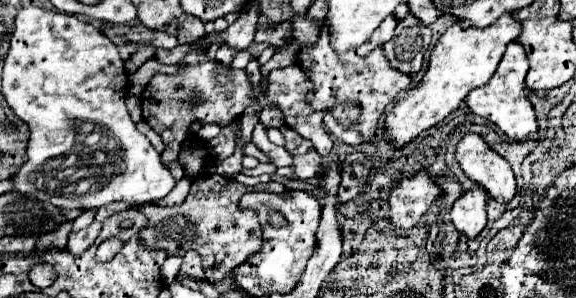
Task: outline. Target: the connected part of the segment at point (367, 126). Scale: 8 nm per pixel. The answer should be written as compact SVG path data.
M321 36L321 40L317 40L317 44L313 44L313 48L305 48L305 52L301 52L297 62L315 86L315 90L309 92L309 102L313 108L327 112L343 102L355 102L361 106L359 122L355 122L351 126L341 126L339 122L335 122L333 116L325 116L325 126L329 128L329 132L349 146L357 146L361 142L373 140L379 118L383 116L385 108L395 100L395 96L401 90L405 90L411 84L411 76L405 76L405 74L389 68L389 62L385 60L381 48L375 48L365 58L357 56L355 50L337 56L333 52L333 48L329 48L329 36Z

